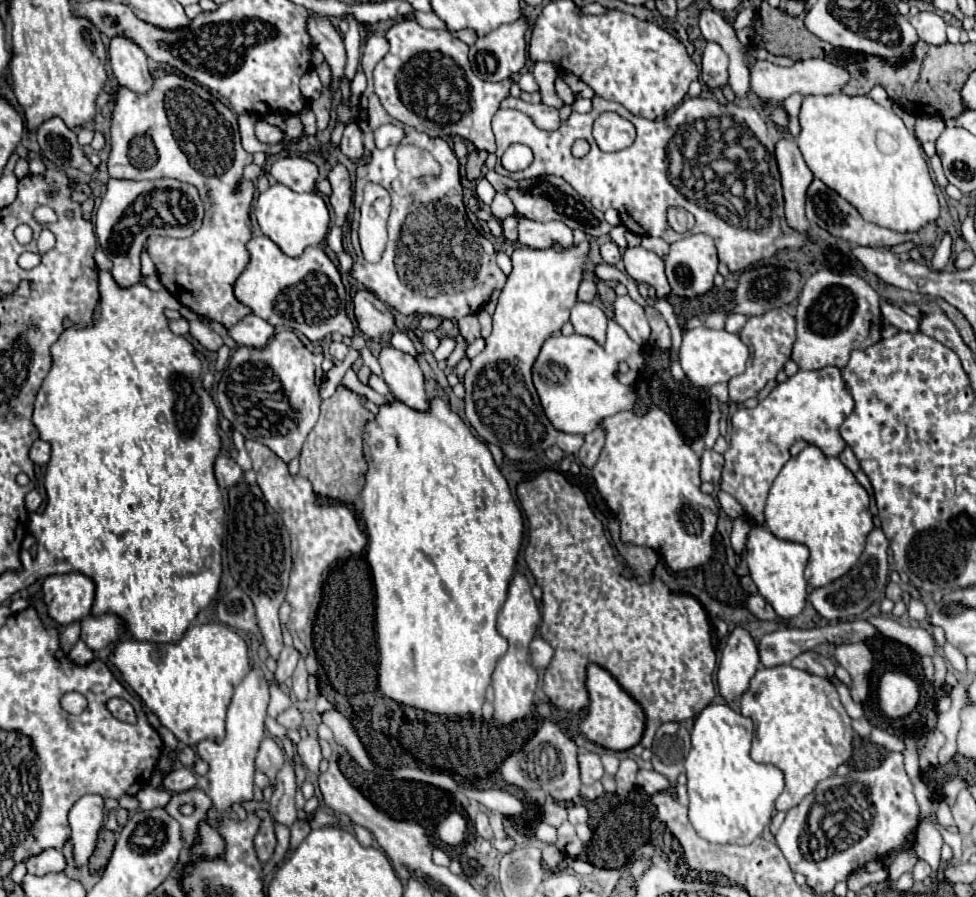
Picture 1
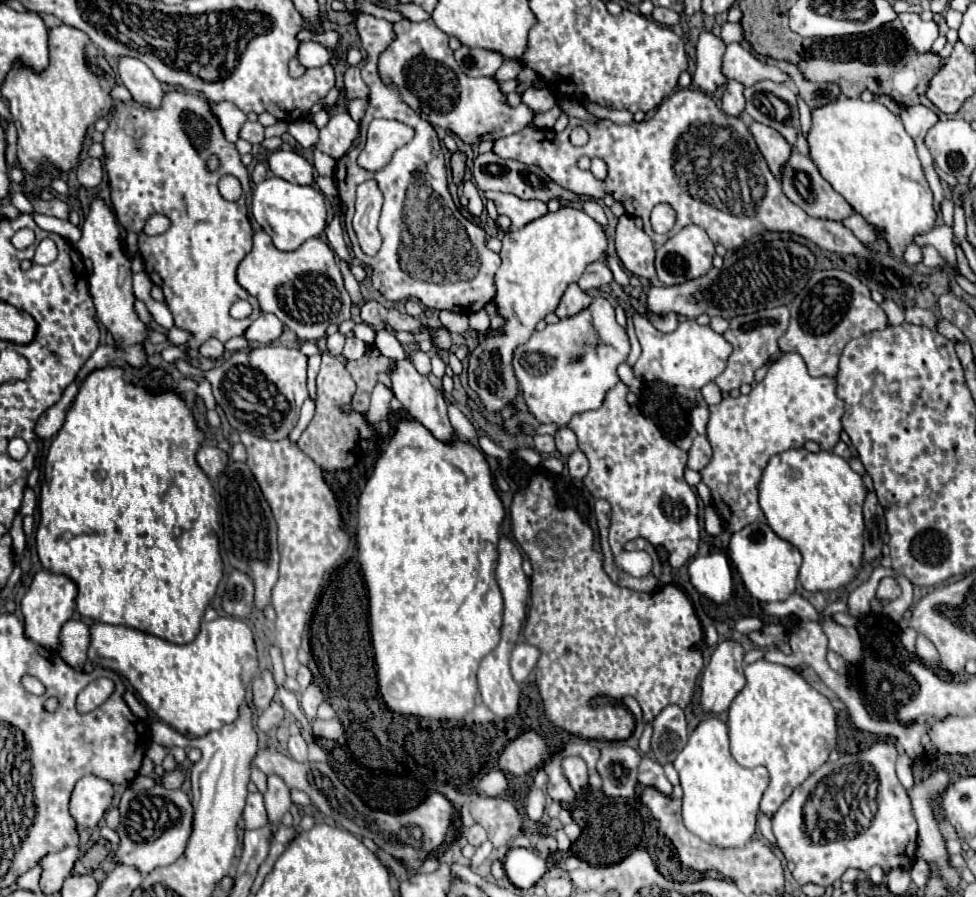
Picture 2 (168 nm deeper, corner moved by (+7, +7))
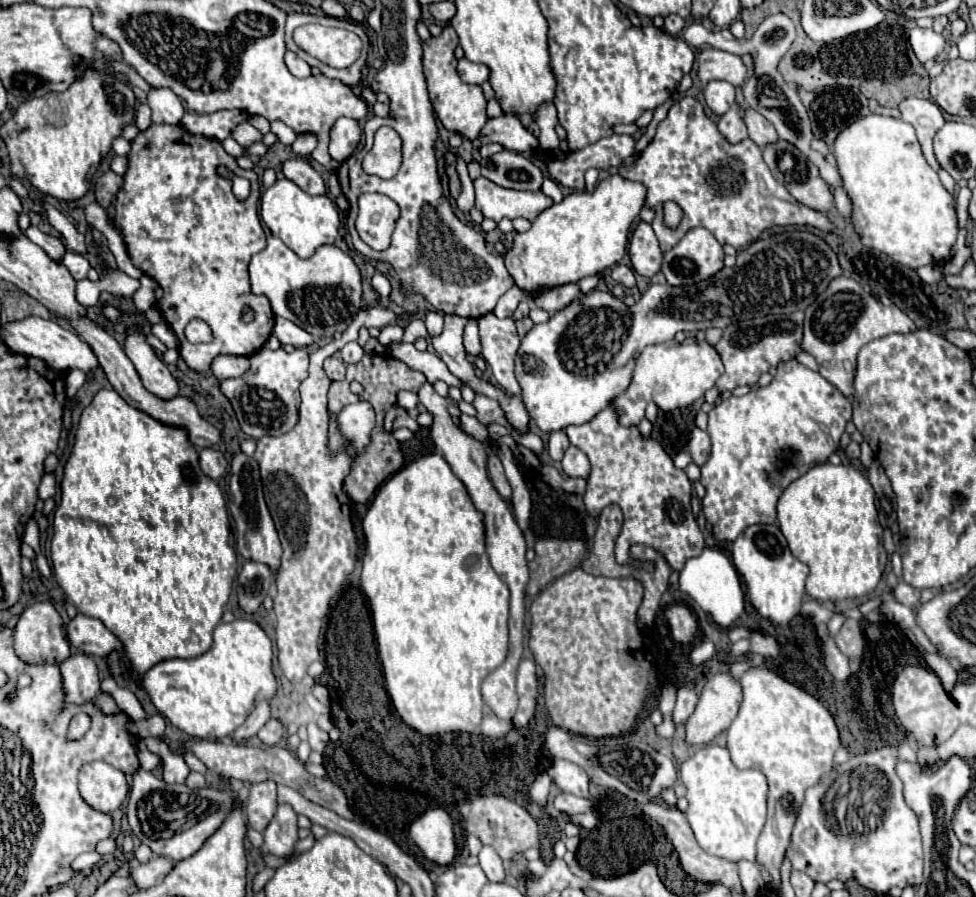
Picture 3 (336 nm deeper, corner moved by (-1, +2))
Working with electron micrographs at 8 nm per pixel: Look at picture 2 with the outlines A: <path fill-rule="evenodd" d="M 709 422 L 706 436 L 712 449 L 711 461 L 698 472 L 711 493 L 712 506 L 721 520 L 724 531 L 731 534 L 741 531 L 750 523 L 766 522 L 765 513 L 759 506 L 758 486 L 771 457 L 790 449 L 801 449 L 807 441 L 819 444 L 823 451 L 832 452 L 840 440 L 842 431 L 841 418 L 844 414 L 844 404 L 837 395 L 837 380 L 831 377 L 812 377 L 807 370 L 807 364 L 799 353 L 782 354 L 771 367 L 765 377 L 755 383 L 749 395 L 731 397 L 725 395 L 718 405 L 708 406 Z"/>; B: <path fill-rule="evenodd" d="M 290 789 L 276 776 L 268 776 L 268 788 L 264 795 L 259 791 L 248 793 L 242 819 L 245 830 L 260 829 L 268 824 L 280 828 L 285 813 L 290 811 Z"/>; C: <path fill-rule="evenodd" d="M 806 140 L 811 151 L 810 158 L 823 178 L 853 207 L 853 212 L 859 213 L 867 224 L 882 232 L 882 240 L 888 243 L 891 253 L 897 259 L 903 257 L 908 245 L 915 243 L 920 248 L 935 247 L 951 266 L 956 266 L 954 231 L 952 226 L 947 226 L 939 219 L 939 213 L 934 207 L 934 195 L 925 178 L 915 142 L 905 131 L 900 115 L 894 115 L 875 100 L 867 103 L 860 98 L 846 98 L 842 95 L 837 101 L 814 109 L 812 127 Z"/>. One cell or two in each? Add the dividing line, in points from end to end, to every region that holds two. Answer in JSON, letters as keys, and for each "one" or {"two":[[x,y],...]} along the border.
{"A":"one","B":{"two":[[264,795],[263,804],[267,813],[268,823]]},"C":{"two":[[939,219],[929,232],[919,235],[914,242]]}}

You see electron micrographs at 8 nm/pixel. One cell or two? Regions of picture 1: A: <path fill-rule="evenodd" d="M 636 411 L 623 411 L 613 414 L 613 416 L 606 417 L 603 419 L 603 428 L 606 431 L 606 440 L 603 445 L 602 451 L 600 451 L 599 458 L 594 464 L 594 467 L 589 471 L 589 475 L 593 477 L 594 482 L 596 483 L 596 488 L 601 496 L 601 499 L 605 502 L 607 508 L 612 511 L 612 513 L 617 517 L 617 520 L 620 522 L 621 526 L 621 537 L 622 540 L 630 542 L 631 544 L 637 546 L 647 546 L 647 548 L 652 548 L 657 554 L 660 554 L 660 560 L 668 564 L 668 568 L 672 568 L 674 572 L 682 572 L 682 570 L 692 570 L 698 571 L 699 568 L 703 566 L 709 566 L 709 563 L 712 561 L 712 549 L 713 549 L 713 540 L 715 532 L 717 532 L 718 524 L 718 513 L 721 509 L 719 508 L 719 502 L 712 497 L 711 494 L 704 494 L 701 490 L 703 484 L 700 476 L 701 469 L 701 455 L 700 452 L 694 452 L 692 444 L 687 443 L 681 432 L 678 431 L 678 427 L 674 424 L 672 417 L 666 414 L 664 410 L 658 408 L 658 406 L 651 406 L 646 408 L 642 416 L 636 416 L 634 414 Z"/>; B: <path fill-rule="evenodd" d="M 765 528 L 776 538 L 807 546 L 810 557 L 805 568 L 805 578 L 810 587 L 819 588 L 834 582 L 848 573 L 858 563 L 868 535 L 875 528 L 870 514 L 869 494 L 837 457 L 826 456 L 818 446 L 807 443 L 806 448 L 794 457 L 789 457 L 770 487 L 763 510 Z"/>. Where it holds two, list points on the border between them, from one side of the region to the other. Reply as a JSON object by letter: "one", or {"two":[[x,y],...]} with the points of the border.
{"A":"one","B":"one"}

